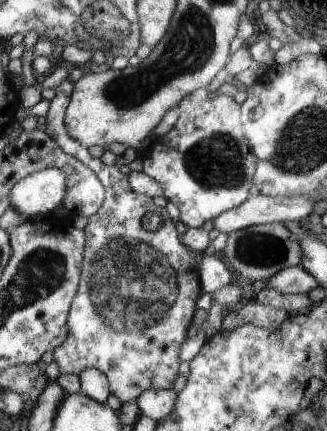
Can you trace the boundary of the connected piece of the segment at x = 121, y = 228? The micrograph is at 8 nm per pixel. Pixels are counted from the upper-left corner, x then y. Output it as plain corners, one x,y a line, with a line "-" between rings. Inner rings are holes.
66,77
55,89
55,96
50,101
44,127
48,130
48,134
52,134
52,138
56,138
56,142
64,151
91,167
99,175
106,187
106,200
99,212
88,218
84,229
86,244
84,245
83,276
68,313
67,340
58,349
53,350
53,360
58,364
61,374
79,375
84,369
98,368
106,374
111,394
114,394
122,403
134,402
144,390
170,390
173,388
174,380
178,378
178,366
180,366
178,354
184,338
188,336
188,326
192,322
192,316
197,312
196,298
200,296
203,288
200,288
201,280
194,276
194,272
190,278
182,276
180,282
176,282
176,270
194,270
198,268
198,262
196,262
196,254
180,242
166,207
150,206
152,204
150,197
132,192
128,178
116,168
116,165
102,164
100,159
90,155
88,147
68,134
64,117
72,93
73,83
-
150,212
162,216
162,226
156,232
148,232
143,227
142,218

